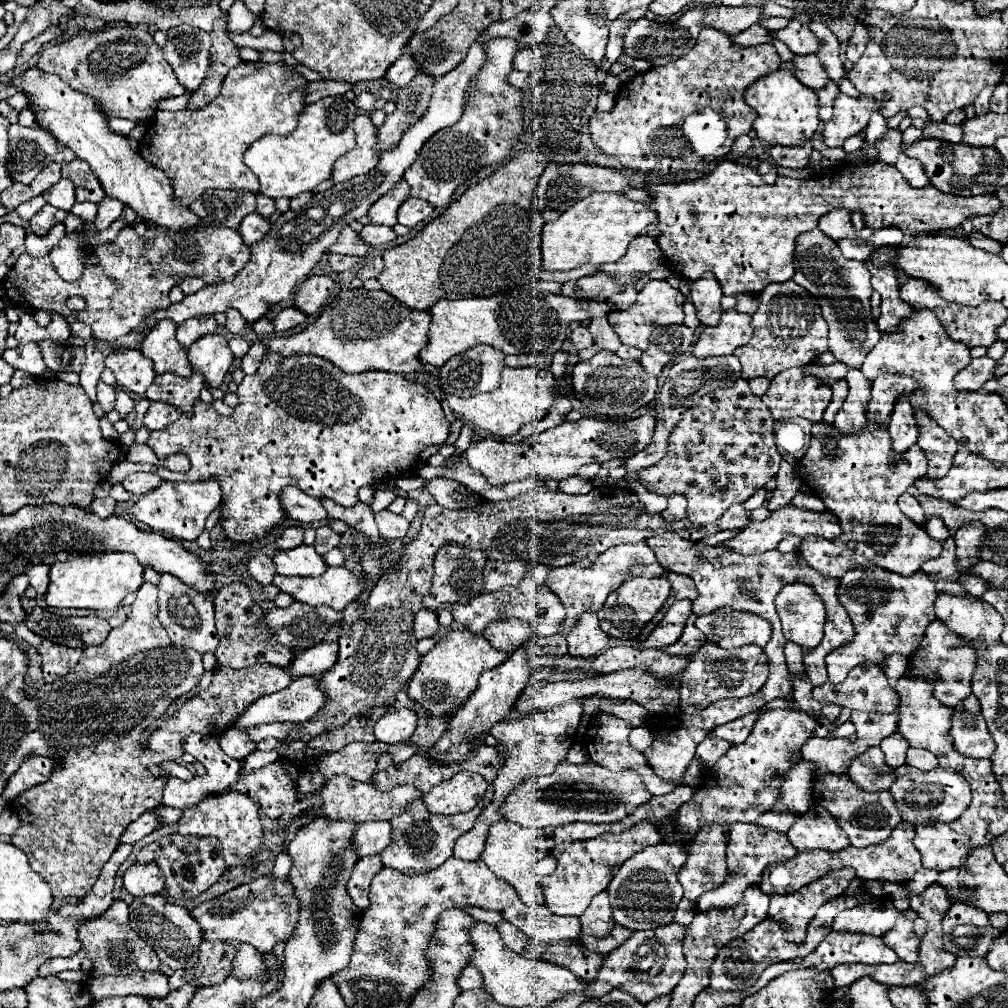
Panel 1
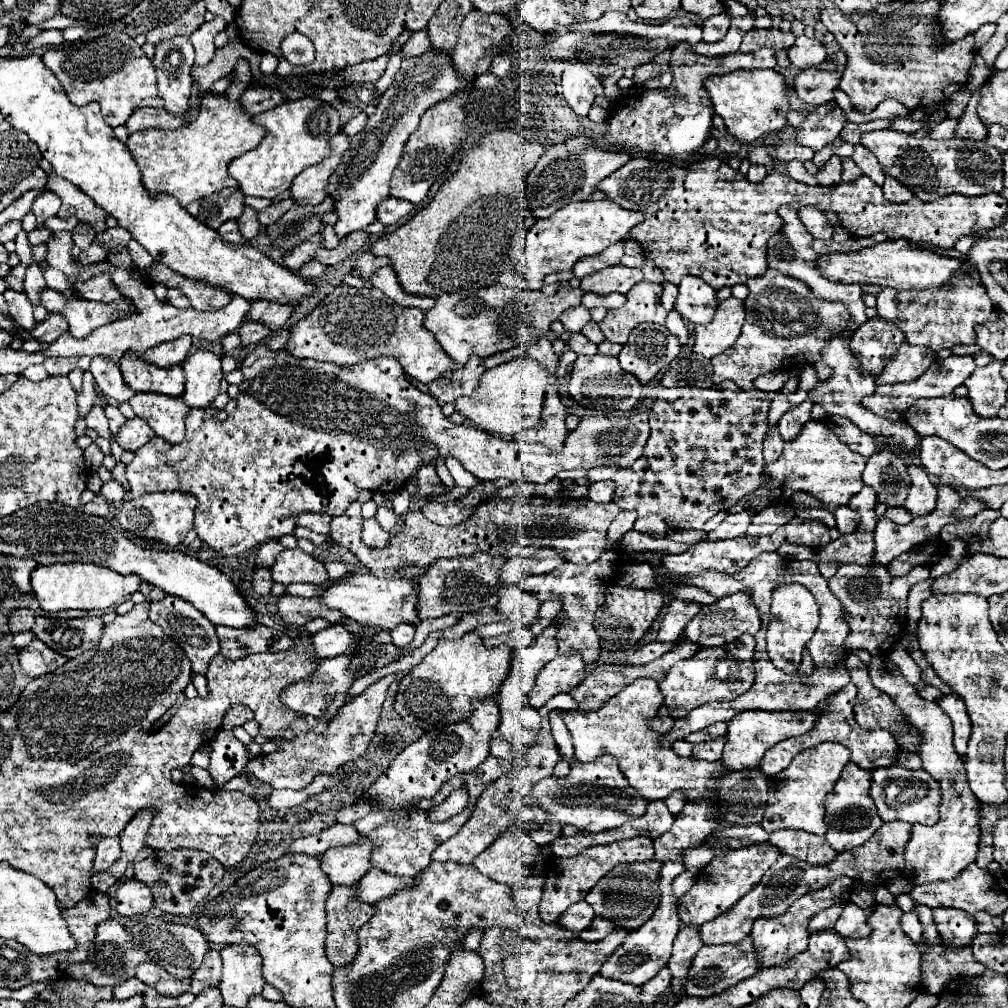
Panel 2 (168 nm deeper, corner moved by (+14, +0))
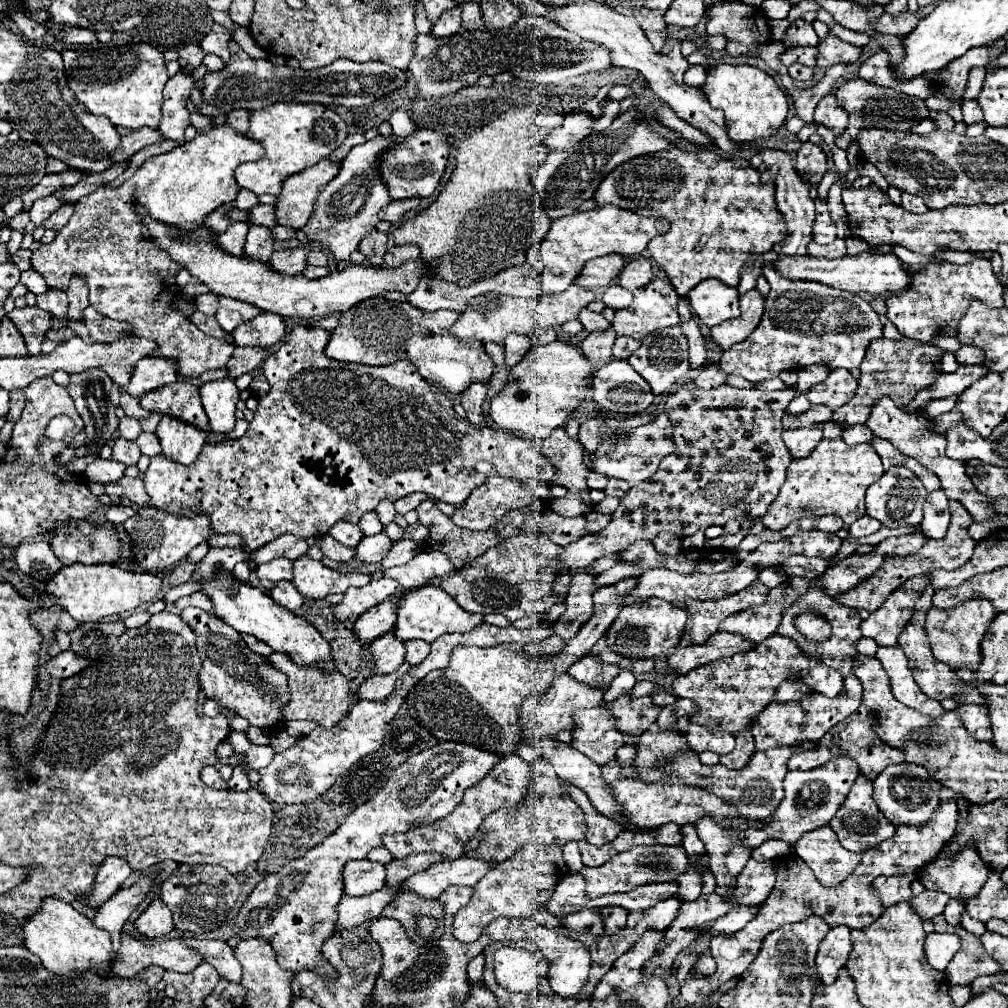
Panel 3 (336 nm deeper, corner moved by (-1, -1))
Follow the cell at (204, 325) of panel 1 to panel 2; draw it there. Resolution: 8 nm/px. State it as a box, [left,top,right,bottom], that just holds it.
[140,336,192,368]

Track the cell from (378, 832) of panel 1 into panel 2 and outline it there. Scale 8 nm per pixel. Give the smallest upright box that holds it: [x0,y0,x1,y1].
[322,838,370,886]

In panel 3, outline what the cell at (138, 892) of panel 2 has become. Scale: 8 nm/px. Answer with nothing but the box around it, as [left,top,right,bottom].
[135,897,173,939]

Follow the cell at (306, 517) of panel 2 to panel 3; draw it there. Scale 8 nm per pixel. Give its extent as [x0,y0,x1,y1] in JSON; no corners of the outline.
[329,521,363,547]

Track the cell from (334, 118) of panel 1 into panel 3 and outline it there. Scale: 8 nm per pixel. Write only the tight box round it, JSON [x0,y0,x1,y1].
[235,103,347,195]

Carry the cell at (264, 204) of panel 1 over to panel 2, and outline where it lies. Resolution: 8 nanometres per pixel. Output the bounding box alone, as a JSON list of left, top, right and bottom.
[238,208,260,240]

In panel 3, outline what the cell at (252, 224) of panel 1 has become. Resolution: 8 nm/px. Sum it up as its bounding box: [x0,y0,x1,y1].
[217,223,249,255]

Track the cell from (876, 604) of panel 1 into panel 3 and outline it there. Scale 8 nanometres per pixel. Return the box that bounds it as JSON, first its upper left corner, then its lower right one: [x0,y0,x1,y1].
[861,575,927,647]

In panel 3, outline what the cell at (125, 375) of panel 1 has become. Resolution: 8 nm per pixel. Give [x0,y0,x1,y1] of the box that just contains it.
[121,393,149,419]

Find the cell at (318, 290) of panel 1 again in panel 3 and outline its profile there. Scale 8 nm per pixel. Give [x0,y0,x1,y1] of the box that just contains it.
[233,311,287,347]

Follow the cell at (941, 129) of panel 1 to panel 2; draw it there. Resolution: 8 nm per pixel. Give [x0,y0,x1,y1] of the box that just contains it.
[956,92,988,140]

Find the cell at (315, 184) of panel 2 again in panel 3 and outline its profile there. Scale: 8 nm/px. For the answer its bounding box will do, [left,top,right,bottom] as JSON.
[275,157,341,229]

